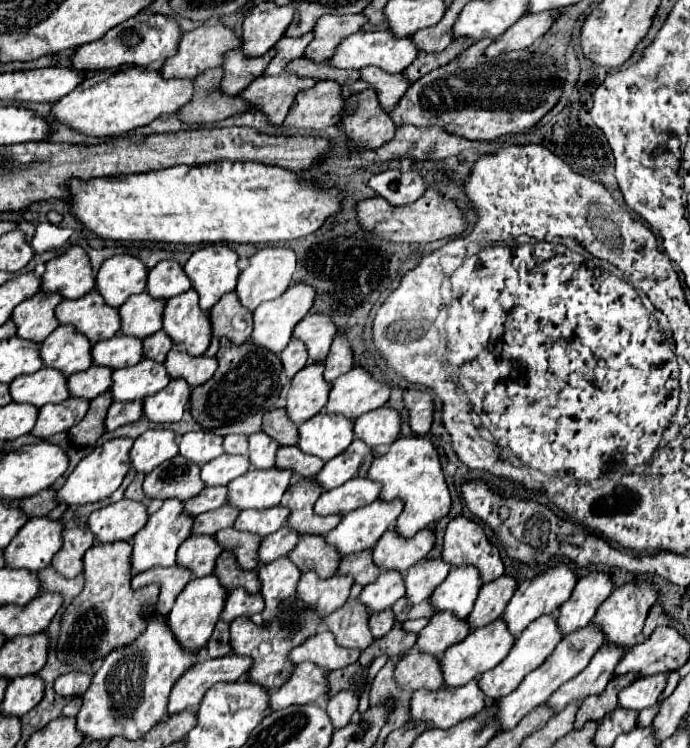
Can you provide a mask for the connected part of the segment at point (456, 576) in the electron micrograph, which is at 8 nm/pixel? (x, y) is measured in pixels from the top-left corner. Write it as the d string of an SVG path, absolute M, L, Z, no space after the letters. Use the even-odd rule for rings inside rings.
M450 570L446 580L432 592L430 604L438 612L452 612L464 620L472 610L480 586L478 570Z

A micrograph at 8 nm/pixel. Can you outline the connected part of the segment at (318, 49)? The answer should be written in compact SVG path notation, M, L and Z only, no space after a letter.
M362 14L354 16L322 16L314 26L314 40L306 46L304 58L312 62L326 62L334 54L334 46L350 34L356 34L362 26Z

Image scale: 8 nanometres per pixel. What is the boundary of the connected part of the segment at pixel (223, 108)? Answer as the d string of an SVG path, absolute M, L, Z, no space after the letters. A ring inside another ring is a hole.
M214 68L192 80L194 96L176 112L184 124L214 124L232 114L248 110L248 104L238 96L226 96L220 92L220 78L222 68Z

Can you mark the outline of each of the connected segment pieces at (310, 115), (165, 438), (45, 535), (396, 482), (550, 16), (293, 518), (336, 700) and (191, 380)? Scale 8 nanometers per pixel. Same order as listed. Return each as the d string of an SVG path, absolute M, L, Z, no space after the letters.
M316 82L314 88L302 90L294 106L290 108L286 120L278 126L284 128L298 128L298 130L324 130L334 126L340 120L344 100L340 96L340 86L336 82Z
M146 430L142 436L134 440L130 460L136 472L150 474L156 466L174 458L176 454L178 444L176 434L172 430Z
M30 518L4 550L8 568L40 572L62 546L62 524L50 518Z
M412 436L412 438L398 438L396 442L390 444L390 450L384 456L376 456L370 470L368 478L382 484L380 502L392 502L392 500L402 500L404 510L396 520L394 532L412 538L416 532L434 526L440 518L444 518L450 512L450 492L444 480L444 472L440 466L438 452L434 450L432 442L424 436Z
M542 12L542 14L526 14L522 16L516 24L512 24L500 38L496 38L488 48L486 48L486 56L488 58L496 58L502 52L510 52L510 50L524 50L528 46L532 46L540 36L544 36L548 32L548 28L552 26L554 20L554 12Z
M300 480L292 484L286 494L282 496L280 506L290 508L288 516L288 528L298 532L300 536L304 534L316 534L316 536L326 536L338 522L340 518L334 516L316 516L312 506L322 494L322 488L314 480Z
M348 690L348 692L336 694L334 698L328 700L326 712L328 712L334 728L340 730L340 728L344 728L344 726L350 724L350 718L356 712L356 708L358 708L358 696L350 694L350 690Z
M174 344L164 360L164 366L172 380L182 378L194 388L212 378L214 370L216 370L216 358L206 358L206 356L190 358L190 354L186 354L184 346Z

